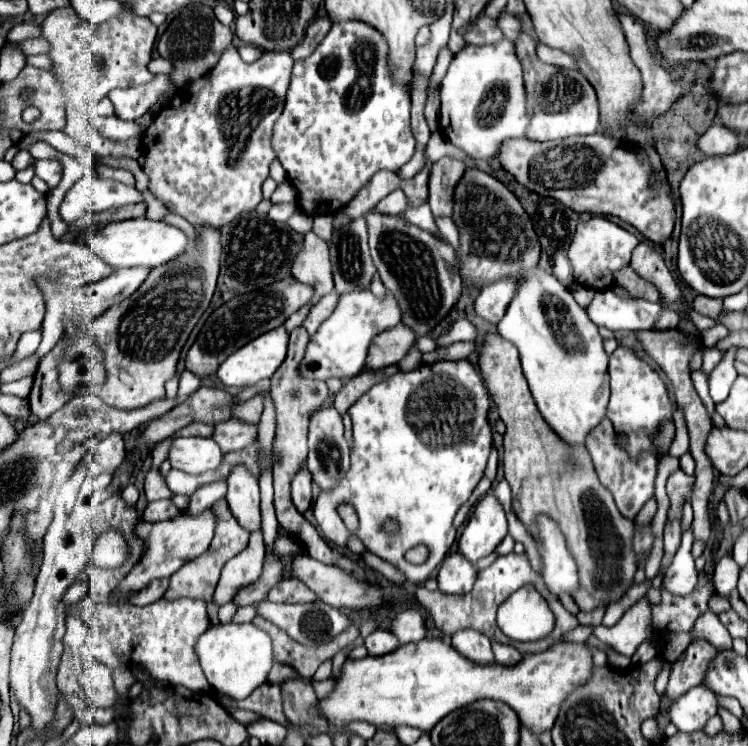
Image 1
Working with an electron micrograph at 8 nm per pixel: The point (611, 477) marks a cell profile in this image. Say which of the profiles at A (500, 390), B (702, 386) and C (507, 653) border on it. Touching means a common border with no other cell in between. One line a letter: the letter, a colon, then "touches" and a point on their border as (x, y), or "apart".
A: touches (605, 486)
B: apart
C: apart

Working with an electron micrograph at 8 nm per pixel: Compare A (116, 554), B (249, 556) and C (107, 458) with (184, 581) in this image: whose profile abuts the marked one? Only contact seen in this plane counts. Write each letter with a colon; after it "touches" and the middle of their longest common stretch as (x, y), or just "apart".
A: apart
B: touches (221, 570)
C: apart

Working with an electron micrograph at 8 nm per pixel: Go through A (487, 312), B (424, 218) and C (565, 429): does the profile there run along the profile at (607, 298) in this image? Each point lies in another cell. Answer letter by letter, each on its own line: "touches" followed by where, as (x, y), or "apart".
A: apart
B: apart
C: touches (591, 319)

